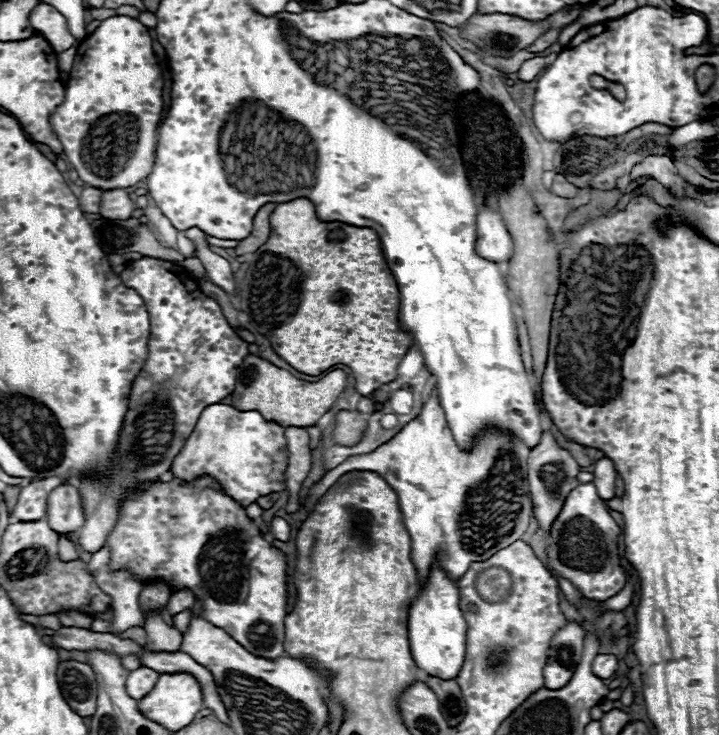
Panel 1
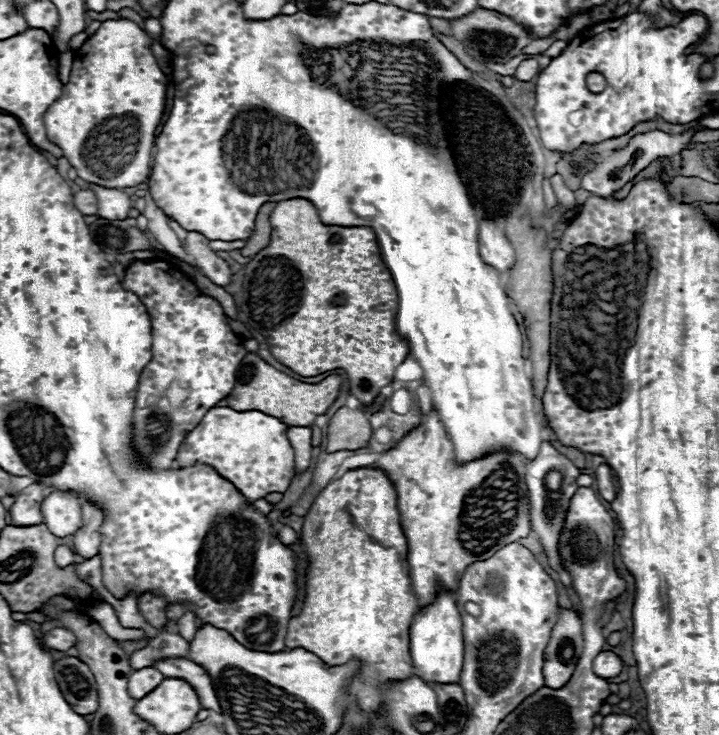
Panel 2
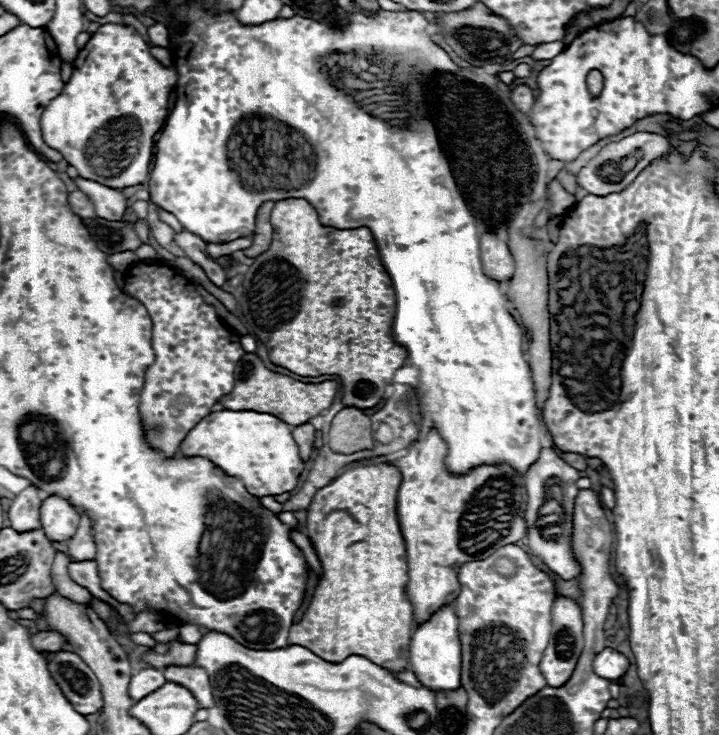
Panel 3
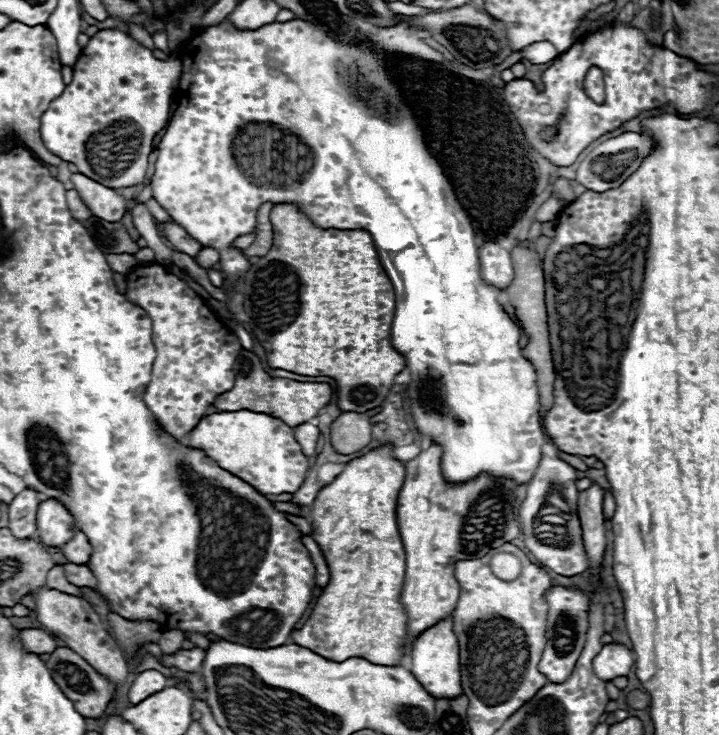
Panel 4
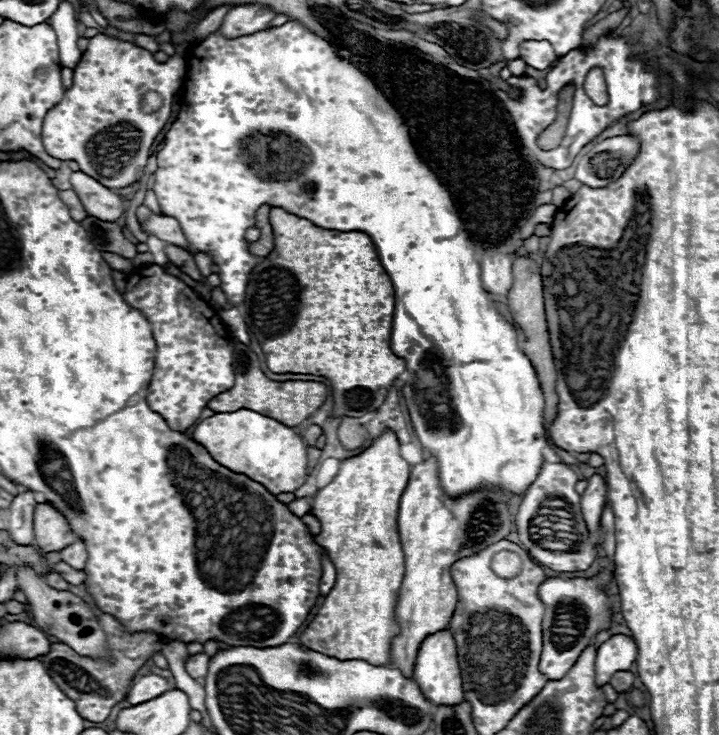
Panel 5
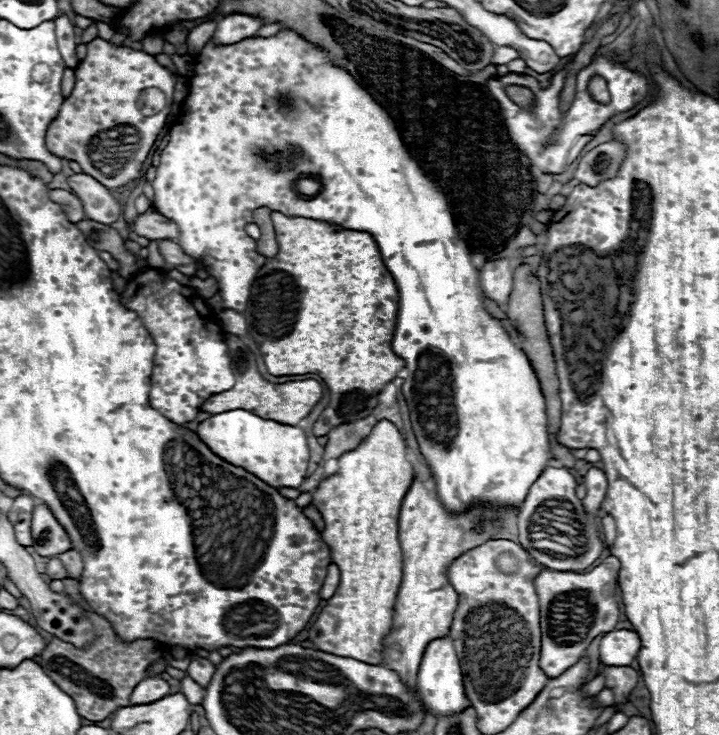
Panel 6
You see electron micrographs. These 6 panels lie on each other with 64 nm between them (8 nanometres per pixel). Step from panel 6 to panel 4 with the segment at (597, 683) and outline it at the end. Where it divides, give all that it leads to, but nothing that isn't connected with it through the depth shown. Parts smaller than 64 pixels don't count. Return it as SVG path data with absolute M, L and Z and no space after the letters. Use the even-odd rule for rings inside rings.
M610 642L610 644L604 644L602 650L594 658L593 670L598 678L608 682L620 674L626 676L630 672L632 664L634 664L632 652L624 644Z

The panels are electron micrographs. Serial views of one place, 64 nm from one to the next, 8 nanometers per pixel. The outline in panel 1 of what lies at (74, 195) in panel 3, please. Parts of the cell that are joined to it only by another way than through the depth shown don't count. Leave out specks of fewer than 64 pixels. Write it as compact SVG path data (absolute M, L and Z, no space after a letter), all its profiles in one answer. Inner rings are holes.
M84 188L78 202L80 202L82 212L98 214L100 212L100 190L98 188Z

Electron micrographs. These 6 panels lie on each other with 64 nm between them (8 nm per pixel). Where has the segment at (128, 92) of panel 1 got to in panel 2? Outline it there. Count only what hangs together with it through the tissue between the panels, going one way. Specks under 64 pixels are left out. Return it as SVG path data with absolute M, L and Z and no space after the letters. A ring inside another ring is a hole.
M124 18L102 22L102 26L74 52L72 72L68 84L64 86L64 94L44 114L48 140L62 148L64 158L76 168L78 176L90 184L128 188L146 182L150 174L154 134L162 124L166 86L172 82L172 76L166 76L160 70L150 46L152 38L134 22Z

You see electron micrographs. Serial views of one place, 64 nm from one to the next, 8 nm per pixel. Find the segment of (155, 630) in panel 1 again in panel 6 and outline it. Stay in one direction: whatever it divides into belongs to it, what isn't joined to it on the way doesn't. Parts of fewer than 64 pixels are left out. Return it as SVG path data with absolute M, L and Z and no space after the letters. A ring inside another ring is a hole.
M192 656L192 662L188 666L188 674L194 682L198 682L202 688L206 688L214 676L214 664L206 658L200 658L200 656Z

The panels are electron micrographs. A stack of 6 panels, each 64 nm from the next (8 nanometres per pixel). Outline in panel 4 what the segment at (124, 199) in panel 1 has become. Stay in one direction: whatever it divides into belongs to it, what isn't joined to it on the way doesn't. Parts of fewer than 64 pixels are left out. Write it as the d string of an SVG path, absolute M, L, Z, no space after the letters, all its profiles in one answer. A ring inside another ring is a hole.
M74 174L72 184L94 216L118 222L126 214L126 200L114 188L106 188L84 174Z

